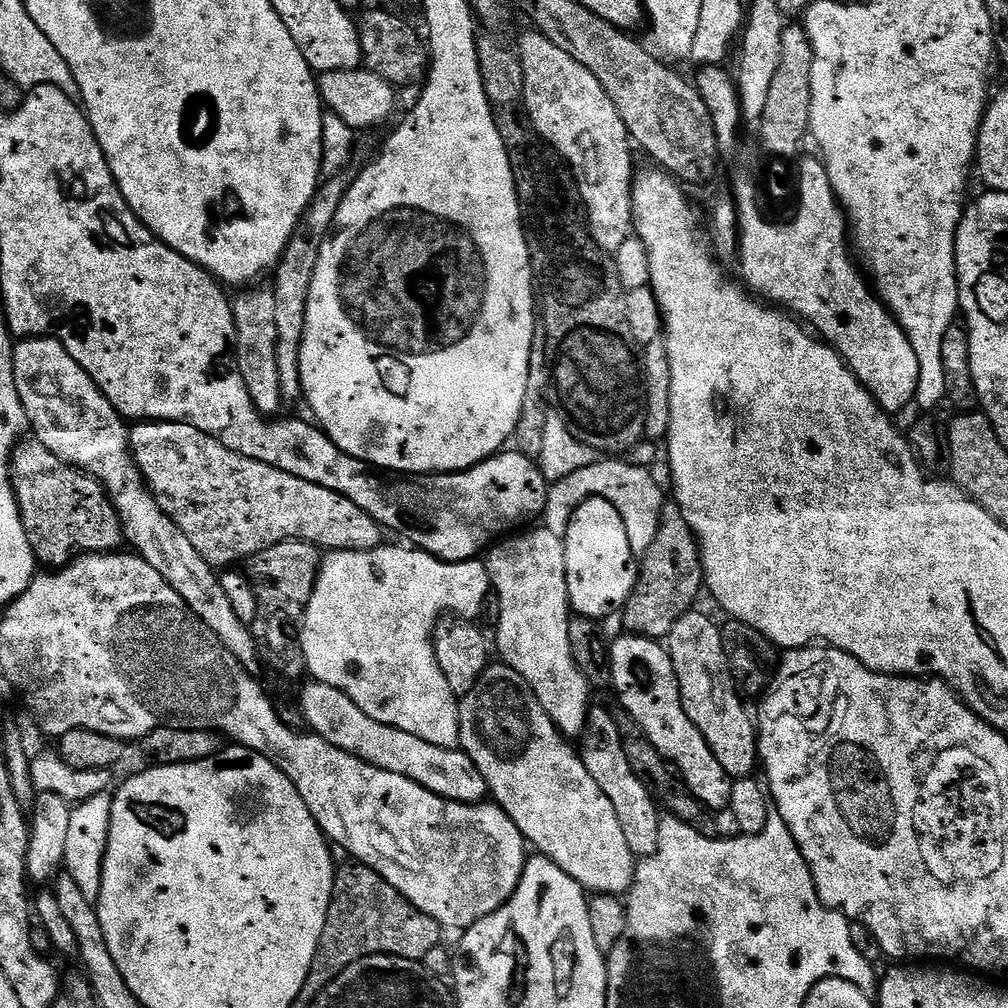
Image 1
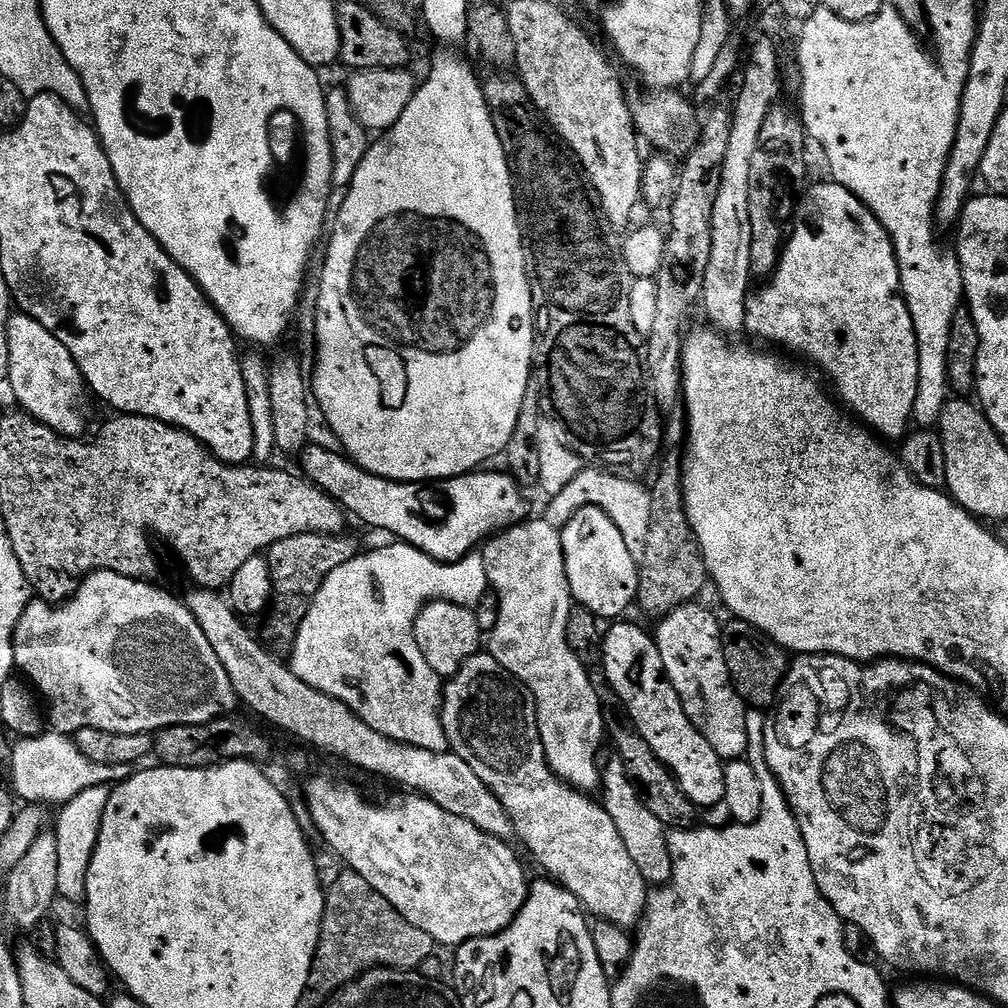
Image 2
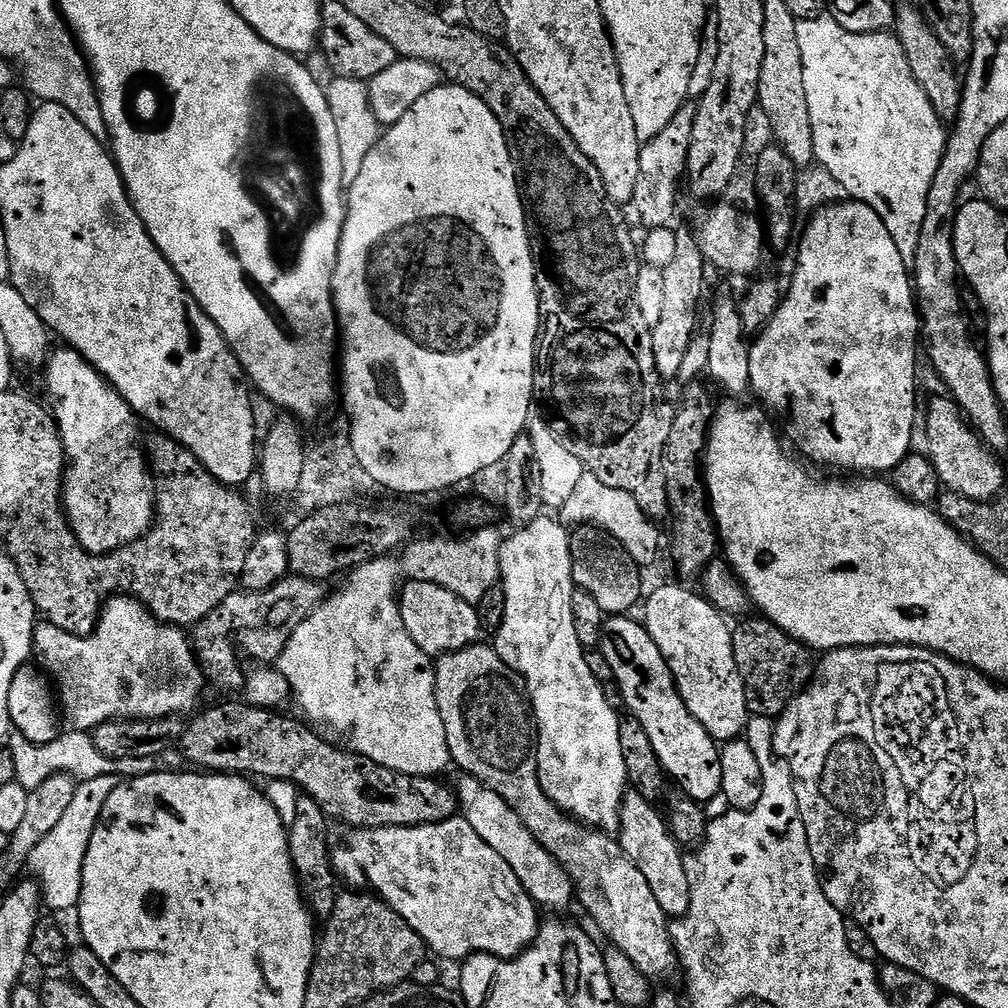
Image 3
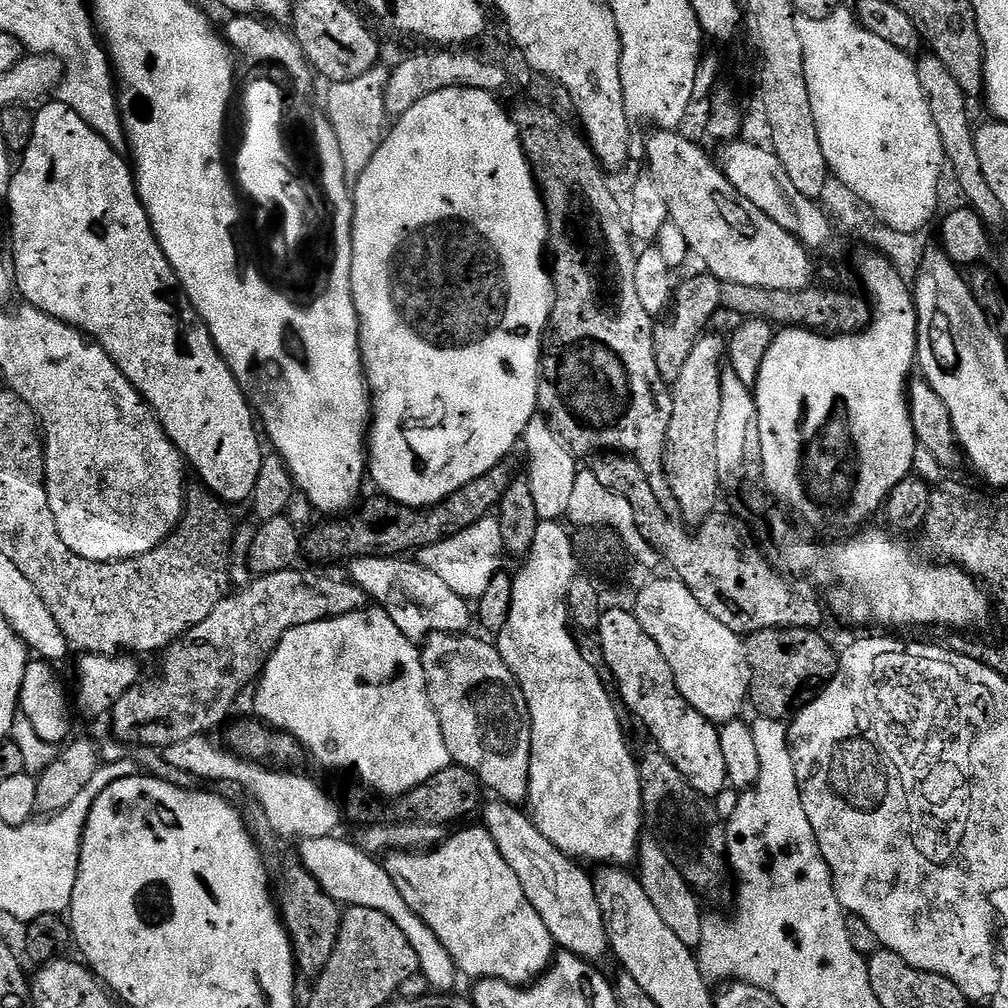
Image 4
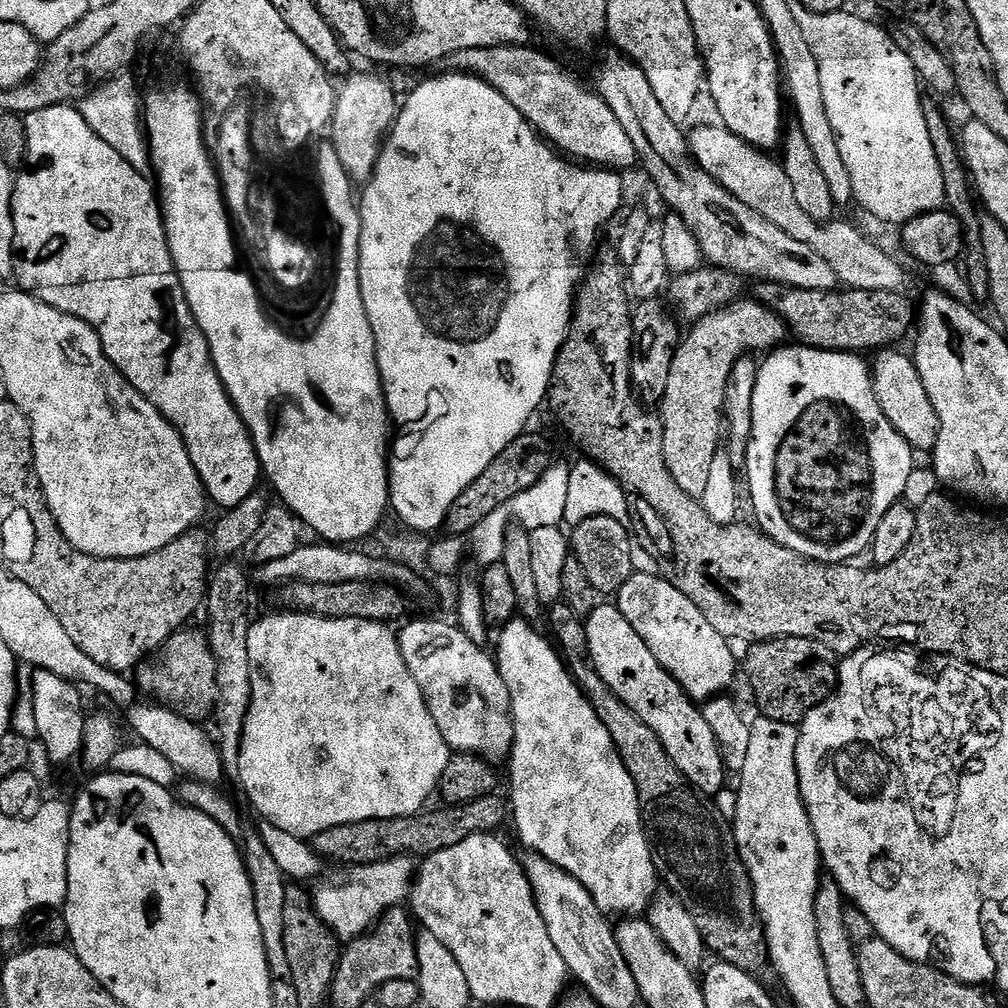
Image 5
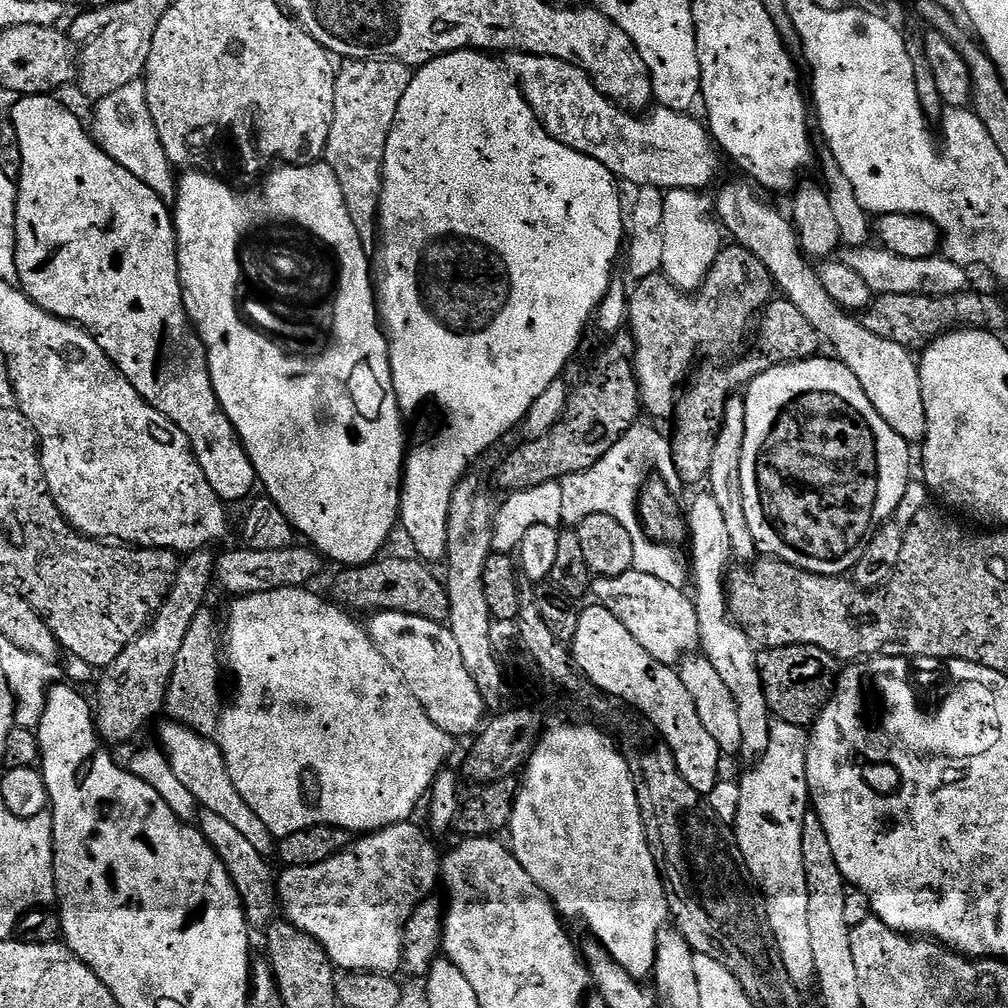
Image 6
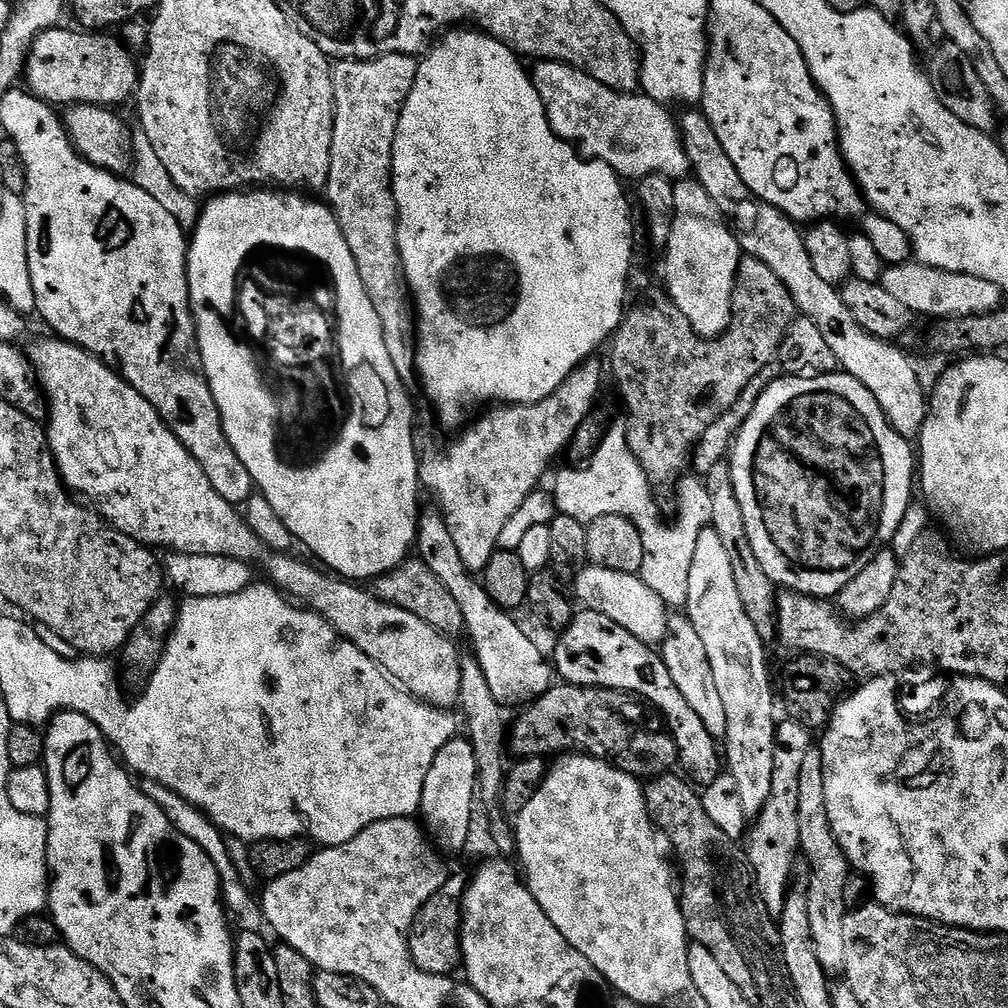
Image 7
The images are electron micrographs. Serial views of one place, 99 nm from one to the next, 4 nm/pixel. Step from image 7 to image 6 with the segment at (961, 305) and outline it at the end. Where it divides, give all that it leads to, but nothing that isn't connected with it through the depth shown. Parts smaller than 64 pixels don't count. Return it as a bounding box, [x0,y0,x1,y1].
[842,246,969,296]

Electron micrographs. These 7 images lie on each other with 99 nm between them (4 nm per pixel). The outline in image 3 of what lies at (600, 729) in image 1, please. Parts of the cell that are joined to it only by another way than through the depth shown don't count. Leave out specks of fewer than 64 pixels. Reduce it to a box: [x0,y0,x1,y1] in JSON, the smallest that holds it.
[618,790,690,918]

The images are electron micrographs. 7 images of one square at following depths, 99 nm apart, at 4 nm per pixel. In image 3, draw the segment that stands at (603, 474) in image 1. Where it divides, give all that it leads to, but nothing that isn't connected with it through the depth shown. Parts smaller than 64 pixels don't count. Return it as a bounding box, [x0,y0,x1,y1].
[558,474,660,570]

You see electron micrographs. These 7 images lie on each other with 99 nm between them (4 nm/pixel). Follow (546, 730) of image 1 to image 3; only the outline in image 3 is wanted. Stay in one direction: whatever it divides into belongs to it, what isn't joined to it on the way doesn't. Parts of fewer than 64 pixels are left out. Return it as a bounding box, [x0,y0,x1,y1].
[434,642,678,977]

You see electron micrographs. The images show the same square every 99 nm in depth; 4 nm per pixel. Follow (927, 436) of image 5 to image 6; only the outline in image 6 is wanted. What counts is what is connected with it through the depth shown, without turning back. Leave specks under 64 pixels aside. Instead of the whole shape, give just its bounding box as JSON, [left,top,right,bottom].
[714,183,928,445]

